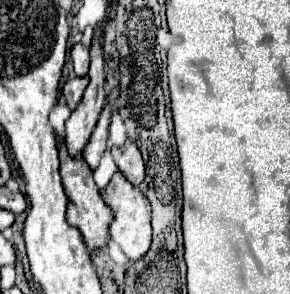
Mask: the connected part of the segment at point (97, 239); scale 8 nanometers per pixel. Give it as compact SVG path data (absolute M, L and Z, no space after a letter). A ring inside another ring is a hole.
M57 136L57 148L59 148L59 160L61 160L61 182L63 182L65 194L69 198L67 220L69 220L71 226L79 228L87 248L97 250L97 248L107 244L109 220L113 220L113 214L111 214L109 206L103 202L103 198L101 198L101 194L99 194L99 190L93 182L93 170L89 168L89 164L85 164L83 156L69 156L61 136Z

